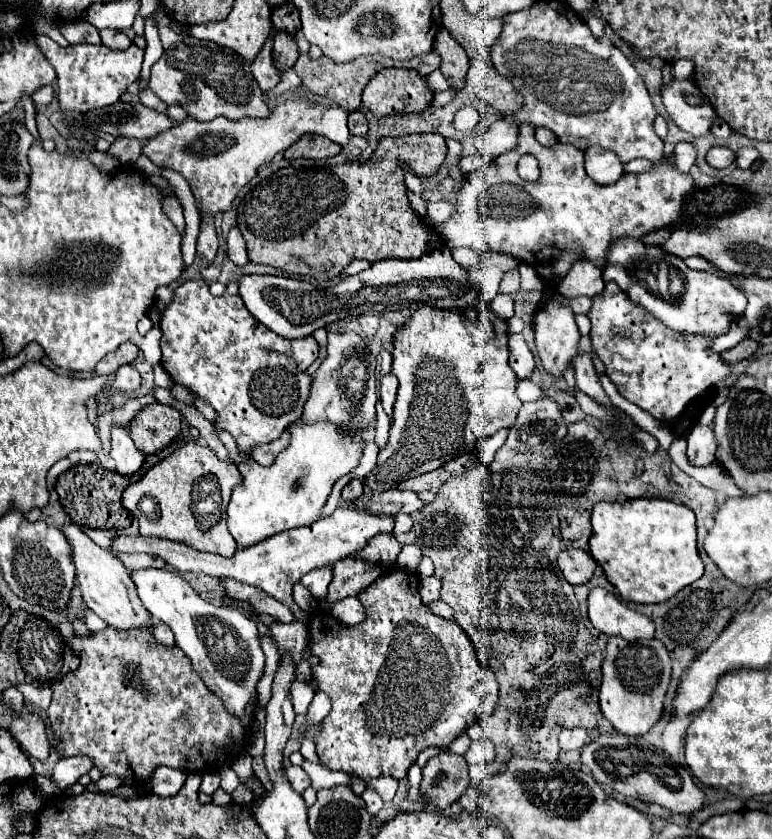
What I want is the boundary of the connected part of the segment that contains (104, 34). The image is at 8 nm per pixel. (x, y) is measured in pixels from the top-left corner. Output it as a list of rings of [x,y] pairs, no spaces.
[[[101,29],[99,35],[101,35],[101,43],[109,49],[121,51],[131,45],[131,39],[123,31],[117,31],[117,29]]]

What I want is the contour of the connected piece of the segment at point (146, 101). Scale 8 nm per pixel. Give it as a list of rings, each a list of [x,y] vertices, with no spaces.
[[[147,89],[147,91],[141,91],[139,93],[139,97],[141,97],[141,103],[145,105],[145,107],[149,107],[149,109],[155,109],[155,111],[159,111],[159,113],[167,113],[167,105],[151,91],[151,89]]]

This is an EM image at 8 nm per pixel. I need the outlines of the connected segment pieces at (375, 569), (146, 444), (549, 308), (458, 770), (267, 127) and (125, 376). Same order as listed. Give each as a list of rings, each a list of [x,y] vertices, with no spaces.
[[[341,559],[333,565],[333,581],[329,585],[327,601],[335,603],[349,595],[359,595],[383,573],[379,563],[367,563],[363,559]]]
[[[155,401],[137,413],[129,429],[139,451],[153,455],[163,451],[181,433],[181,415],[171,405]]]
[[[555,295],[547,301],[543,301],[543,305],[535,317],[535,345],[537,345],[537,353],[539,353],[547,373],[551,373],[555,377],[561,377],[565,373],[569,361],[577,355],[579,339],[581,339],[581,335],[577,331],[575,313],[565,303],[565,299],[561,295]]]
[[[449,751],[429,759],[429,763],[423,769],[423,779],[419,783],[421,795],[437,811],[445,811],[451,803],[455,803],[467,787],[467,761],[461,755]]]
[[[287,101],[277,105],[277,109],[267,119],[241,119],[231,121],[227,117],[215,117],[211,121],[187,119],[173,125],[171,129],[147,139],[141,153],[147,155],[157,167],[173,169],[185,177],[189,183],[195,203],[201,215],[201,229],[197,237],[197,255],[205,263],[213,263],[217,255],[217,231],[213,227],[213,215],[227,211],[235,195],[255,177],[263,163],[269,163],[275,153],[285,151],[299,139],[299,135],[327,135],[339,145],[349,143],[347,113],[339,107],[319,107],[305,101]]]
[[[123,365],[117,369],[115,379],[111,383],[111,391],[129,391],[135,393],[141,387],[141,375],[133,365]]]

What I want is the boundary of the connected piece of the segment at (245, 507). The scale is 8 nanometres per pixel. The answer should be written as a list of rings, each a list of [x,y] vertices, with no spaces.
[[[301,423],[291,425],[287,431],[291,433],[289,447],[281,451],[275,463],[269,467],[263,467],[253,459],[243,459],[237,451],[235,439],[226,431],[218,432],[231,461],[237,465],[243,477],[243,481],[233,489],[227,507],[227,525],[239,547],[259,543],[275,533],[295,529],[299,525],[315,523],[335,481],[359,465],[365,447],[361,433],[343,431],[335,423]]]

